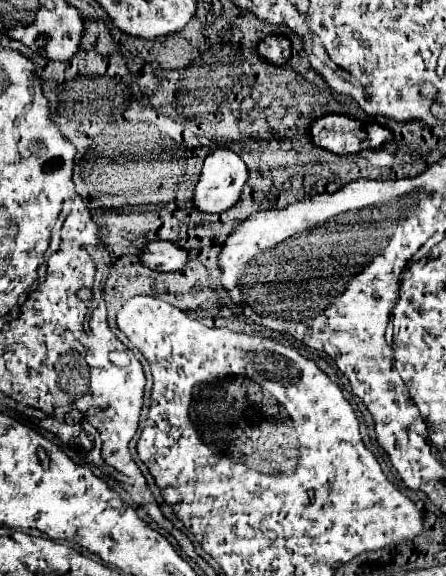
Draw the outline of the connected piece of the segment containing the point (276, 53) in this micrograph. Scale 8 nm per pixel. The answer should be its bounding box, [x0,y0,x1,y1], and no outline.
[258,36,292,66]

